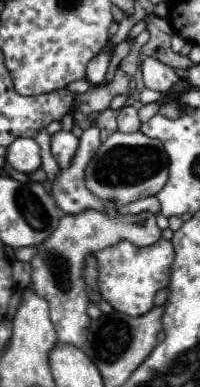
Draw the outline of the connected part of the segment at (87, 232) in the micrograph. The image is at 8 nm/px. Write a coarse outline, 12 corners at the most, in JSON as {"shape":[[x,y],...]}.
{"shape":[[86,209],[38,247],[32,287],[58,345],[82,347],[84,257],[160,239],[156,215]]}

